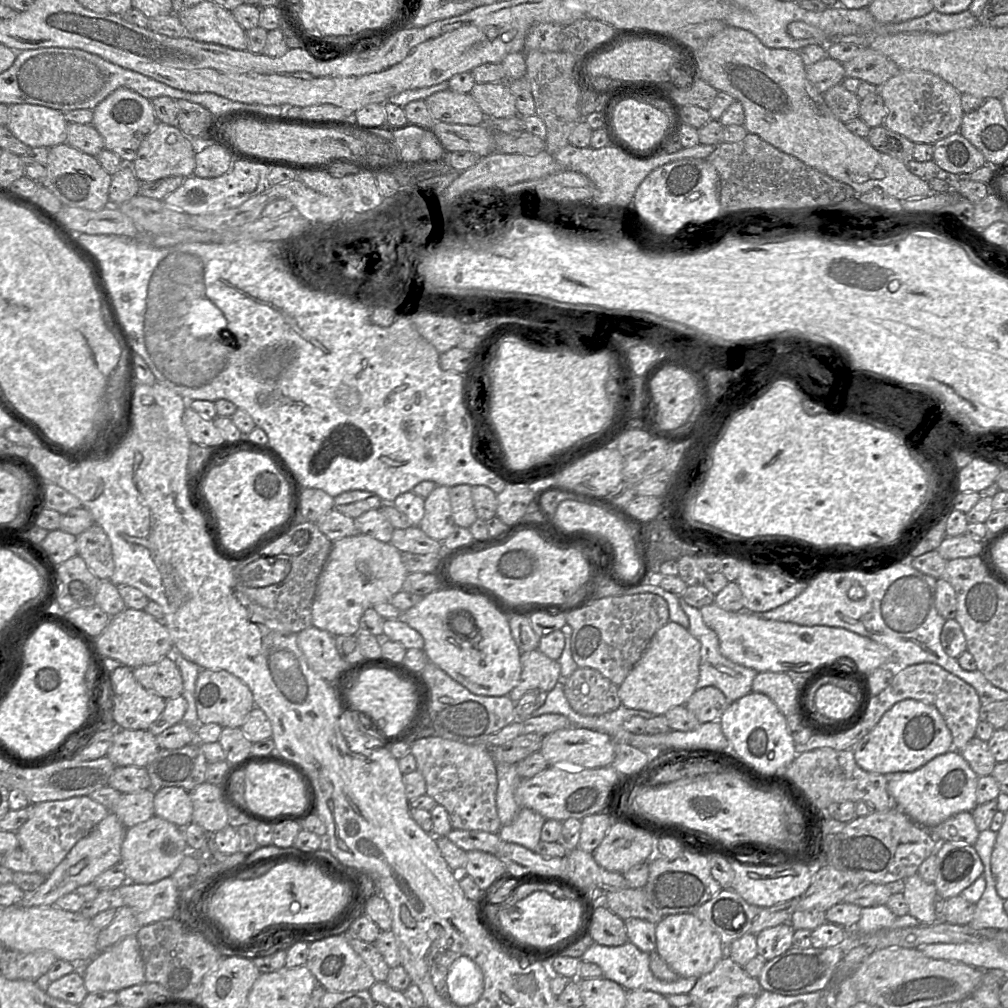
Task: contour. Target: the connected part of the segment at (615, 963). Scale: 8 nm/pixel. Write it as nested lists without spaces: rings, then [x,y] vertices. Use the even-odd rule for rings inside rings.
[[[630,941],[621,946],[604,946],[594,942],[580,959],[582,962],[595,963],[600,966],[603,971],[603,977],[617,982],[627,991],[650,990],[664,996],[688,994],[693,989],[698,979],[698,977],[679,977],[674,982],[666,982],[656,978],[649,966],[650,954],[643,952]]]

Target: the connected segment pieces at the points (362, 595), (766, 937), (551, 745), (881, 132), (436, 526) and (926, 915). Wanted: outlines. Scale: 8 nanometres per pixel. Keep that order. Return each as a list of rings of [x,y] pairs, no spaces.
[[[360,533],[332,541],[331,550],[317,580],[311,611],[312,625],[333,636],[356,635],[363,613],[378,603],[390,602],[390,599],[402,590],[407,575],[401,552],[390,542],[384,543]]]
[[[790,923],[766,928],[756,935],[758,955],[771,960],[793,946],[795,929]]]
[[[571,727],[544,736],[539,752],[549,766],[570,762],[581,768],[604,768],[615,759],[615,741],[604,732]]]
[[[884,125],[872,127],[866,139],[876,150],[897,158],[904,163],[914,159],[915,143],[901,134],[889,130]]]
[[[437,485],[424,500],[424,515],[419,528],[428,537],[443,542],[454,526],[449,487]]]
[[[918,873],[905,879],[904,898],[911,916],[922,924],[932,925],[938,921],[935,913],[937,890],[934,883],[924,881]]]

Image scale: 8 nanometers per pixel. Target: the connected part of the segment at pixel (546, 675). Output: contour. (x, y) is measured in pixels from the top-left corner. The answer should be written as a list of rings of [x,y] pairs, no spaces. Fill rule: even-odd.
[[[538,649],[521,654],[521,675],[518,685],[509,693],[516,703],[530,690],[540,689],[550,692],[562,681],[561,666]]]

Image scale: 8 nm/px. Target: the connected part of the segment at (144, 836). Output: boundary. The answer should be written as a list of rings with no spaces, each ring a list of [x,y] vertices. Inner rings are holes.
[[[154,815],[145,822],[127,828],[121,847],[120,862],[124,866],[127,881],[152,884],[171,877],[188,852],[183,828]]]

